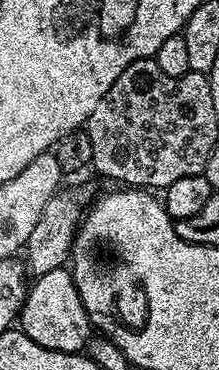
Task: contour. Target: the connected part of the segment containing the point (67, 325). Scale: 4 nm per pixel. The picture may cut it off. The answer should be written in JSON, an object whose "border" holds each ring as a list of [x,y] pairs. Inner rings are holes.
{"border":[[[65,266],[39,275],[29,284],[20,312],[20,329],[36,341],[36,345],[44,345],[49,351],[78,353],[87,346],[92,338],[90,318],[84,309],[84,301],[80,301],[74,276]]]}

